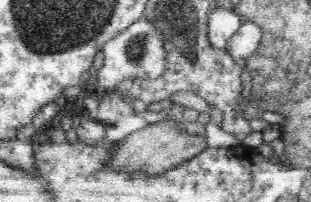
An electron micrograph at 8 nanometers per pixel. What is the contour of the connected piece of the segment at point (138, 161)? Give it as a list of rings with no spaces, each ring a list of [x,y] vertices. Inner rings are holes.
[[[170,120],[168,125],[149,125],[145,129],[124,137],[118,143],[117,148],[113,149],[113,155],[109,157],[109,166],[113,171],[125,171],[126,174],[135,174],[136,171],[141,171],[146,175],[164,174],[182,165],[183,162],[190,161],[206,149],[204,125],[188,123],[188,133],[182,135],[178,133],[178,129]]]

